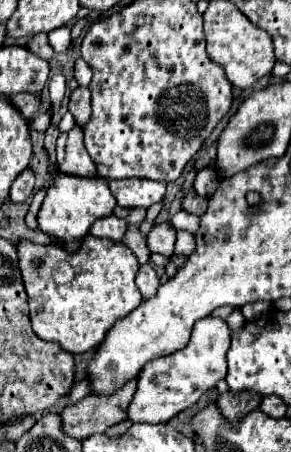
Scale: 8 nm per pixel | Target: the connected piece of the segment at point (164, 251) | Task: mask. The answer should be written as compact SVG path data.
M170 222L156 224L148 234L150 252L158 252L168 258L174 254L174 242L176 242L176 228Z

